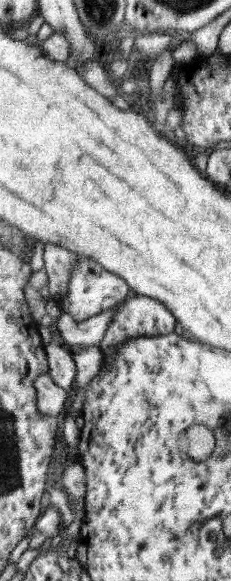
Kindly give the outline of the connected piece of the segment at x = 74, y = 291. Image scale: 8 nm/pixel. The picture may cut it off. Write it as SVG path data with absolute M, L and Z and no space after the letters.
M77 258L67 282L67 294L59 298L59 302L63 306L63 314L67 314L73 322L83 322L91 316L107 312L109 308L113 308L115 304L121 304L129 296L131 292L121 278L117 278L115 274L109 274L109 270L103 270L91 258Z

